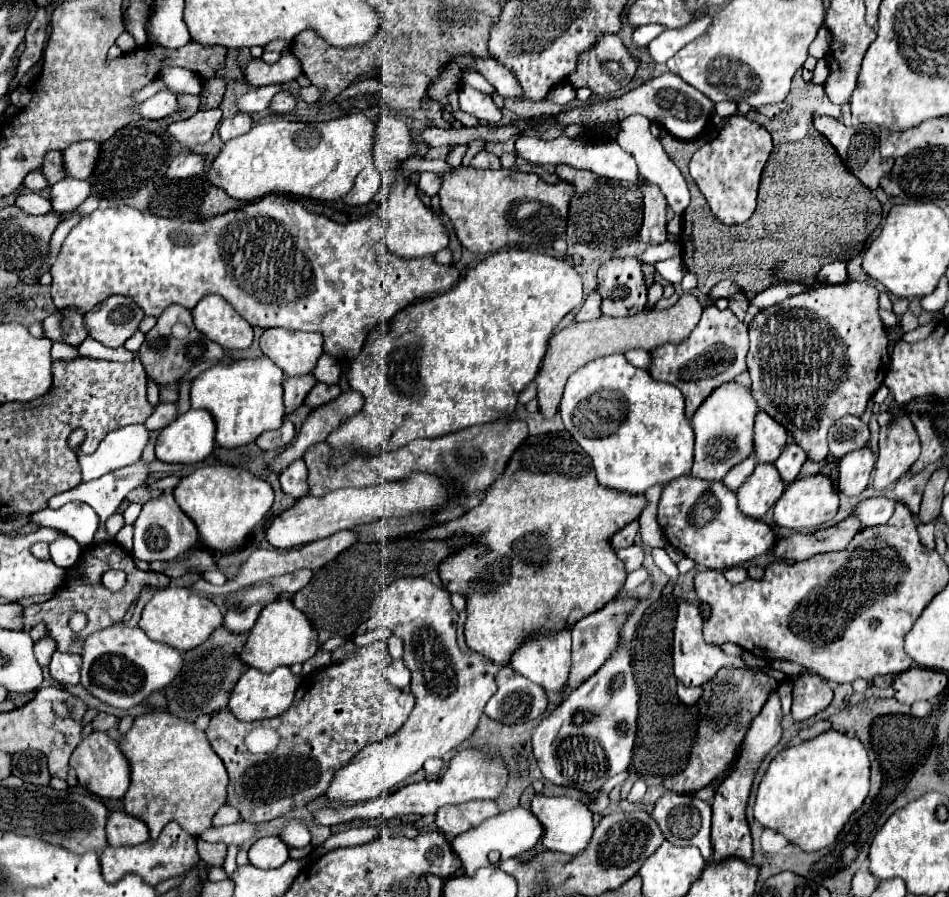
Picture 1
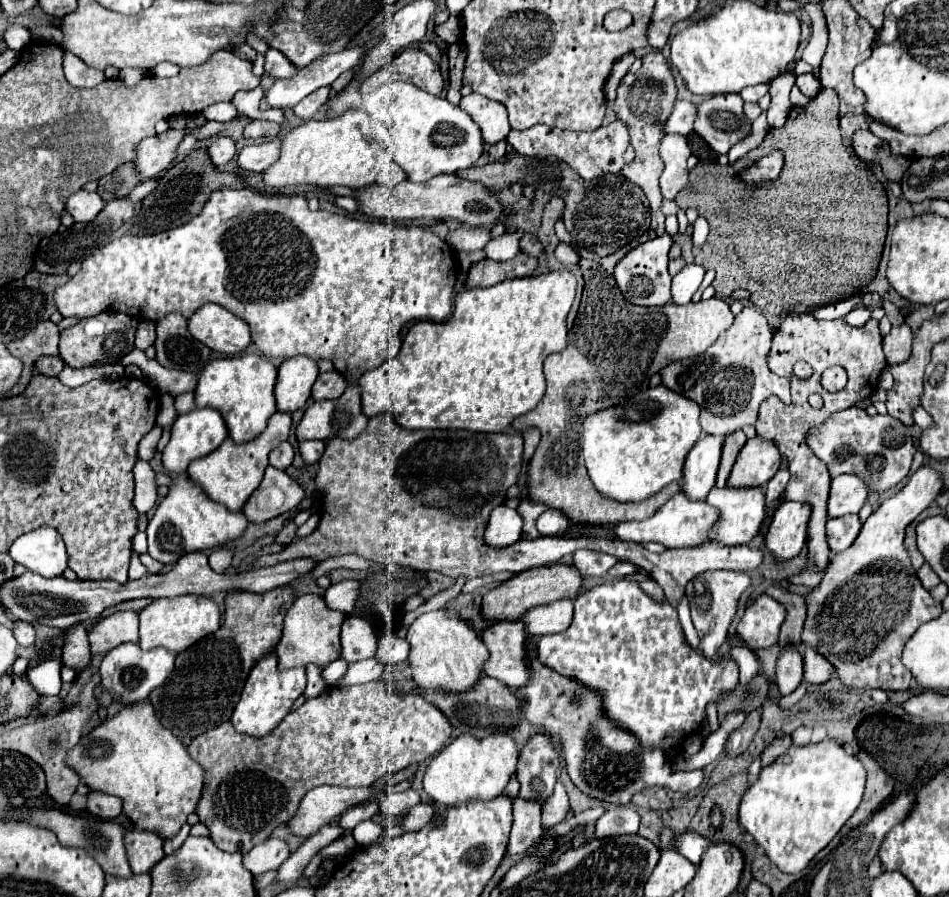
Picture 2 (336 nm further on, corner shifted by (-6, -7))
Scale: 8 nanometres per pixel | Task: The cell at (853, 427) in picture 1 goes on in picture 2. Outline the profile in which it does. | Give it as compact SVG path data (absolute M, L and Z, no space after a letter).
M858 407L838 411L826 419L822 427L814 427L810 431L808 445L816 457L828 465L832 477L842 473L858 475L870 491L878 493L888 491L908 475L912 457L916 453L912 429L902 425L898 419L892 419L890 415L870 417L864 409Z

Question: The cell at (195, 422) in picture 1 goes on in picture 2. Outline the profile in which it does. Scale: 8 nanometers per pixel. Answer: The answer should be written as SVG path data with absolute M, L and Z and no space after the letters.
M194 409L190 413L178 415L176 423L172 425L172 437L166 445L166 449L162 451L162 465L168 473L184 473L190 465L190 461L200 459L204 455L208 455L210 451L218 449L220 443L228 437L226 431L226 423L222 419L222 415L218 415L218 411L214 409Z

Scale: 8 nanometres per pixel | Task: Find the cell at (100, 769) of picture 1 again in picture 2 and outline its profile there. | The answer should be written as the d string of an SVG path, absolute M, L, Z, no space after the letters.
M92 791L88 793L88 811L102 819L114 819L122 813L122 799L102 791Z

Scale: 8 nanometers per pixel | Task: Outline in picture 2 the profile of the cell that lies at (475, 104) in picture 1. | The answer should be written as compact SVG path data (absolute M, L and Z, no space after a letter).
M470 93L470 95L462 97L460 107L474 119L474 123L478 123L478 127L482 131L482 139L488 145L494 145L494 143L506 139L506 135L510 131L510 123L508 123L506 107L502 103L492 101L478 93Z

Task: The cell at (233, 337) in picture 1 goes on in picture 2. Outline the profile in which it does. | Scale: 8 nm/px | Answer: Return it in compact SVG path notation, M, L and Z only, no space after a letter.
M202 305L188 319L188 331L212 351L224 355L238 355L252 343L248 325L220 305Z

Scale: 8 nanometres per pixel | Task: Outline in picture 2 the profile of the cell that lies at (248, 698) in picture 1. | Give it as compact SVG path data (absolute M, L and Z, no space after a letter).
M268 653L266 659L262 657L258 661L258 665L254 665L254 669L248 675L248 681L244 685L242 697L232 713L232 725L238 733L246 733L252 737L264 737L270 731L274 731L274 727L278 727L278 723L282 723L282 719L290 713L294 701L304 693L306 687L306 673L304 669L284 669L280 671L276 667L276 655Z

